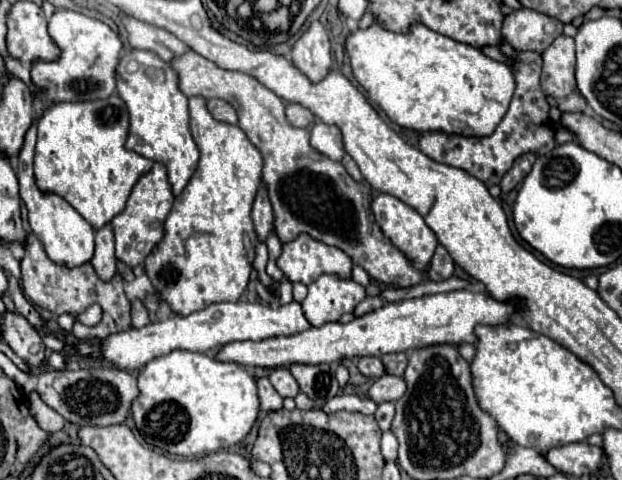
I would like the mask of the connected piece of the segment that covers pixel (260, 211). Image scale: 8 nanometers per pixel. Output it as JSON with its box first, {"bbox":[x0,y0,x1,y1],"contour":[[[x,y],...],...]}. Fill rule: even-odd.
{"bbox":[252,186,272,242],"contour":[[[260,186],[256,200],[254,200],[254,208],[252,208],[252,220],[254,220],[254,228],[256,228],[256,238],[260,242],[264,242],[268,238],[268,234],[272,232],[272,210],[270,210],[270,200],[266,198],[266,188]]]}

